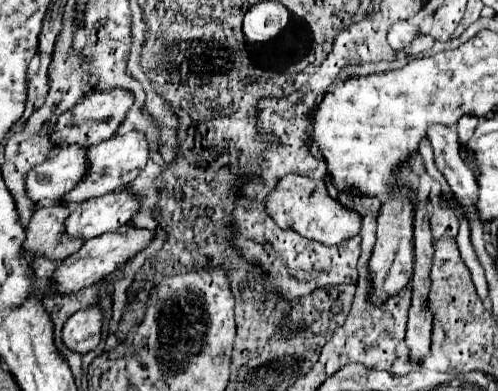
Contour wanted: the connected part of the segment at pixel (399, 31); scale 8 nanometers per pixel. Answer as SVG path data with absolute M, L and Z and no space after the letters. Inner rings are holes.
M399 21L399 23L395 23L395 25L389 29L387 39L389 39L389 45L391 45L395 51L401 51L401 49L409 47L417 35L421 35L419 27L415 27L415 25L409 23L409 21Z

